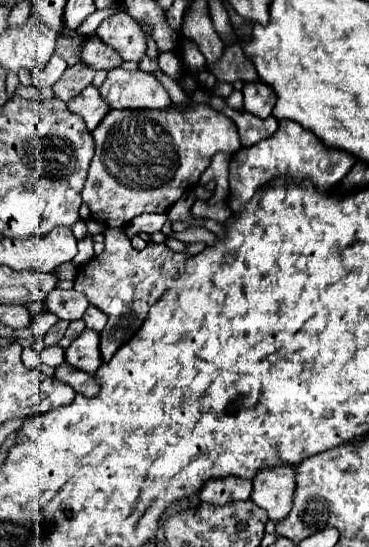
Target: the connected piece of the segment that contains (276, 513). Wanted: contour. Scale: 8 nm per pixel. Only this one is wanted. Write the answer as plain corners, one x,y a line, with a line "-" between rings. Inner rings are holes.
289,465
267,467
253,479
251,499
267,511
271,521
281,521
291,511
295,493
295,469

